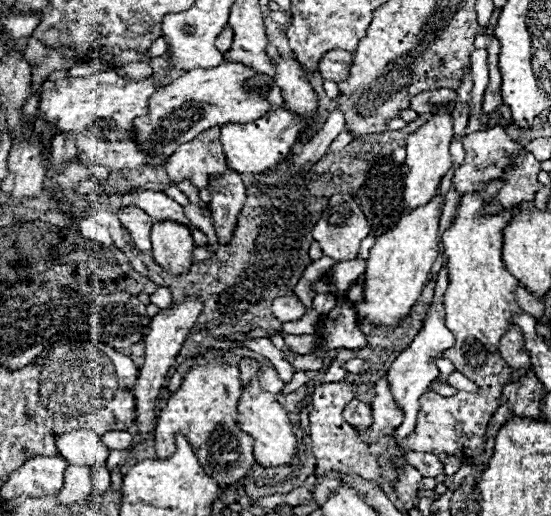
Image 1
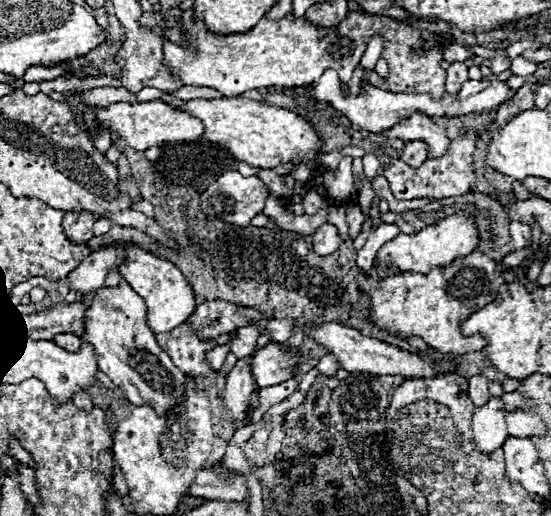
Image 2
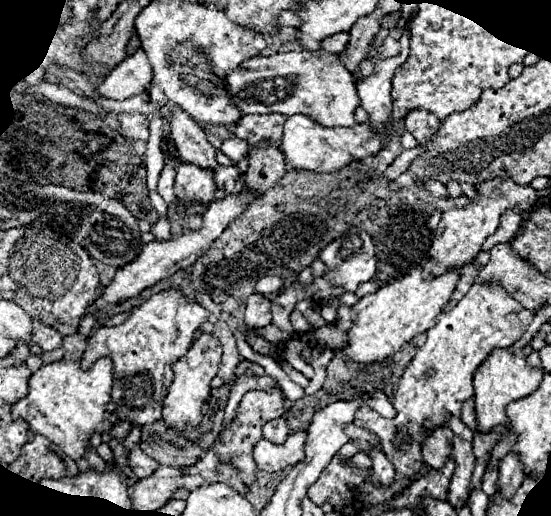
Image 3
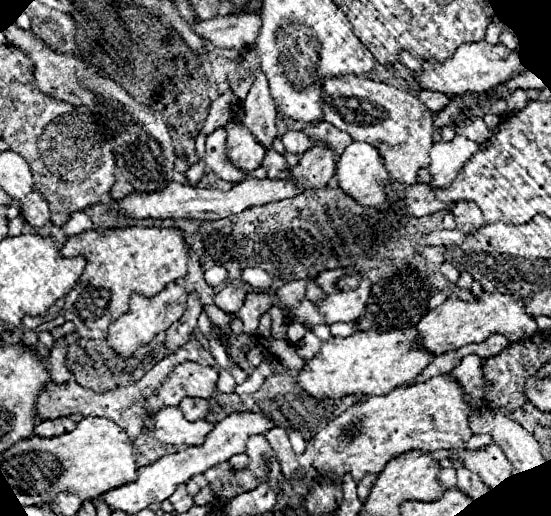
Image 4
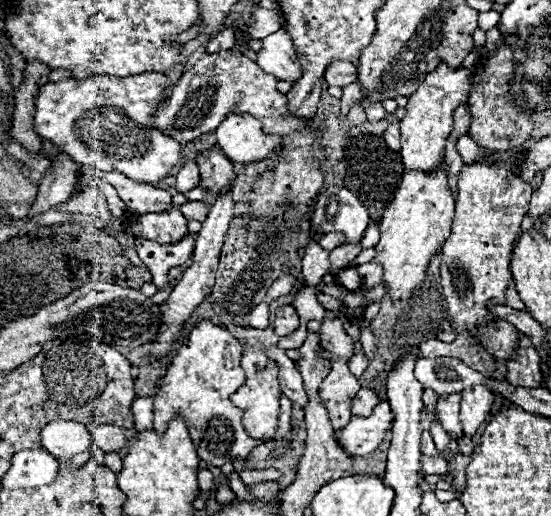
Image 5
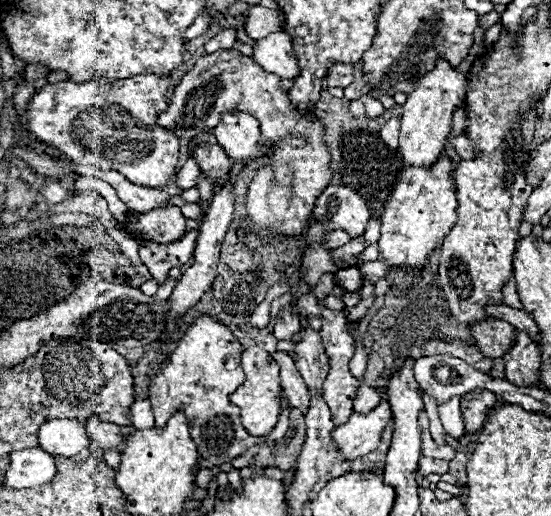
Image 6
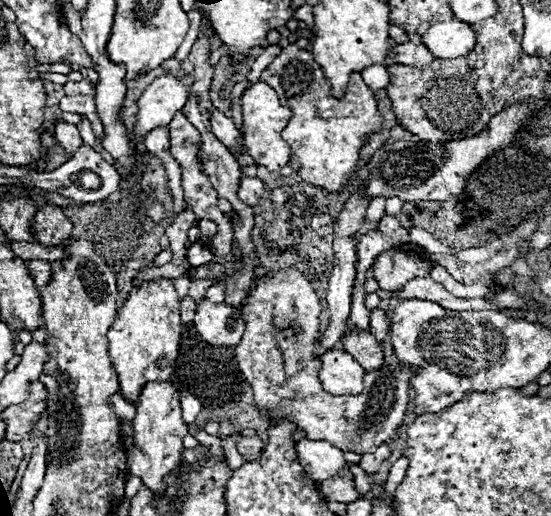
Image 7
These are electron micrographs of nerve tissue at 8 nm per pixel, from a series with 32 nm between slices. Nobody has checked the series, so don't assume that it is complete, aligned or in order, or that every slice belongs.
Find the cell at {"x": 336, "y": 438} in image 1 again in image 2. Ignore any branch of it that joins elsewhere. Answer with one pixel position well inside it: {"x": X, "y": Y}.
{"x": 453, "y": 173}

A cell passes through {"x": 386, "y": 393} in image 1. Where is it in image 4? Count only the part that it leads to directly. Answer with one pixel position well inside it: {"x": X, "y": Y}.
{"x": 170, "y": 425}

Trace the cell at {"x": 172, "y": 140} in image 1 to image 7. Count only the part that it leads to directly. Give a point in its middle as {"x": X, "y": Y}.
{"x": 277, "y": 353}

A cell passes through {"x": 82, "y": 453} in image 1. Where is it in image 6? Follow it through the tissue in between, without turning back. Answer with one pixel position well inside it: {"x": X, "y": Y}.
{"x": 60, "y": 438}

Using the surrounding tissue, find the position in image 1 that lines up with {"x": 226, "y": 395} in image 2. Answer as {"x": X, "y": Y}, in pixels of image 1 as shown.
{"x": 147, "y": 189}

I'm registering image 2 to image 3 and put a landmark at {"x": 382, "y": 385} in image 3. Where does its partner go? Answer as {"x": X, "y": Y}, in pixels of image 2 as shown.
{"x": 311, "y": 95}

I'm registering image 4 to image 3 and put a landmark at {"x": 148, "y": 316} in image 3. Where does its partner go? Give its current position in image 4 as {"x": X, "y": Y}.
{"x": 136, "y": 246}

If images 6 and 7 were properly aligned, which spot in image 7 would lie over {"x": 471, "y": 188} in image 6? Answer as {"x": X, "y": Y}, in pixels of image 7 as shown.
{"x": 99, "y": 367}

